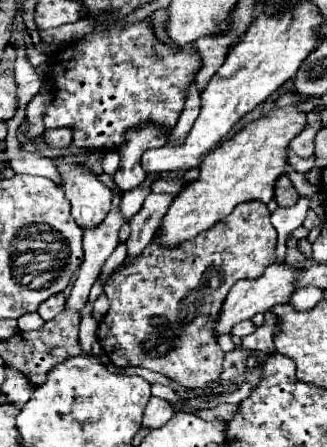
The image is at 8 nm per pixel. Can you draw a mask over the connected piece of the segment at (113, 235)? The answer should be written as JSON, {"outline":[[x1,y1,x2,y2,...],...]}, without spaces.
{"outline":[[113,208,103,224,95,228,83,228,83,262,77,272,77,280,73,282,71,296,67,298,67,308,83,310,89,290,95,284,105,260,119,245,119,228,123,226,123,218,119,208]]}

